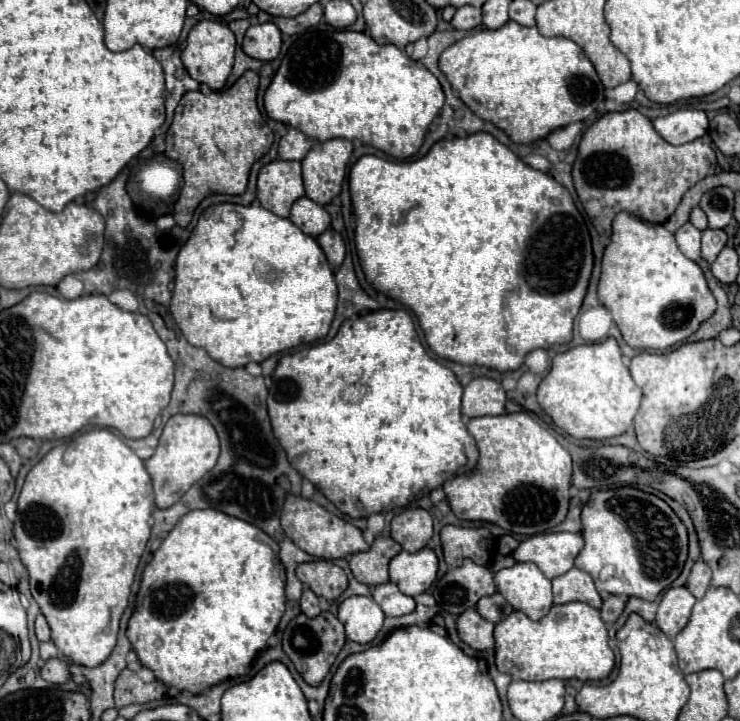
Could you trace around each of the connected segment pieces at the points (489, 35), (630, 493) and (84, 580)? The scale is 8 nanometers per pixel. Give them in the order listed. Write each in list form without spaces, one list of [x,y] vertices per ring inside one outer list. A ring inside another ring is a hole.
[[[509,20],[497,30],[475,30],[471,36],[451,44],[439,58],[439,68],[447,76],[459,98],[483,120],[501,128],[515,144],[531,144],[549,132],[591,116],[605,100],[603,84],[585,56],[585,52],[569,38],[545,38],[539,30]]]
[[[633,486],[593,492],[581,510],[581,522],[583,522],[581,534],[585,538],[585,548],[575,558],[575,566],[587,572],[595,580],[595,586],[599,592],[655,600],[659,592],[667,590],[683,570],[683,564],[687,558],[687,530],[679,520],[679,516],[655,494],[643,492]],[[603,568],[611,568],[607,578],[601,576]]]
[[[97,428],[91,432],[85,432],[81,436],[75,436],[69,442],[63,442],[55,448],[51,448],[27,474],[23,484],[23,490],[19,494],[17,500],[17,520],[15,520],[15,540],[17,540],[17,550],[19,556],[29,556],[29,564],[25,564],[27,572],[29,572],[29,582],[31,582],[31,594],[35,598],[35,602],[41,606],[43,616],[47,618],[49,626],[51,626],[51,640],[55,642],[55,646],[61,650],[61,654],[65,658],[69,658],[71,662],[79,664],[79,666],[87,666],[87,668],[95,668],[97,664],[103,664],[109,658],[109,652],[114,650],[121,617],[128,606],[128,599],[131,592],[131,584],[135,578],[135,570],[139,566],[141,554],[147,546],[149,534],[151,534],[151,512],[153,512],[153,484],[151,478],[145,470],[145,462],[129,448],[125,446],[125,442],[113,434],[107,428]]]

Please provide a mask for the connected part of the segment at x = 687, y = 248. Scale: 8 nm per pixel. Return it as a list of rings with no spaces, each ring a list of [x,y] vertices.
[[[683,224],[677,232],[675,232],[675,238],[677,238],[677,244],[681,248],[681,252],[685,256],[689,256],[691,260],[697,260],[701,256],[701,232],[691,224]]]

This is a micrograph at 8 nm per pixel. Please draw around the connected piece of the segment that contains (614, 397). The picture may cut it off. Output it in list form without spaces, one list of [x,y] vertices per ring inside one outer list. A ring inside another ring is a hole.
[[[607,338],[597,344],[581,344],[581,346],[567,350],[567,352],[559,352],[553,358],[549,374],[539,384],[537,400],[539,400],[541,408],[551,416],[551,420],[567,434],[571,434],[575,438],[603,440],[603,438],[621,436],[633,426],[635,412],[641,404],[641,388],[633,382],[629,368],[623,362],[623,354],[619,350],[617,340]]]

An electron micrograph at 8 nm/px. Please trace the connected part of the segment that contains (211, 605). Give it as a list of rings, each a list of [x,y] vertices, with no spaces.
[[[191,510],[183,518],[179,518],[175,528],[163,540],[159,550],[153,554],[151,562],[145,566],[143,578],[141,578],[141,588],[137,592],[137,606],[135,606],[135,612],[133,612],[133,616],[129,620],[129,626],[127,626],[127,638],[129,638],[135,654],[139,656],[139,662],[143,666],[147,666],[149,670],[153,670],[157,680],[161,680],[163,684],[173,686],[173,688],[177,688],[181,692],[187,690],[191,694],[201,694],[203,690],[223,682],[225,678],[247,676],[251,662],[267,646],[267,640],[275,632],[283,612],[285,612],[285,568],[279,562],[277,542],[273,538],[269,538],[261,528],[257,528],[257,526],[253,526],[249,522],[243,522],[239,518],[227,516],[227,514],[219,512],[219,510]]]

